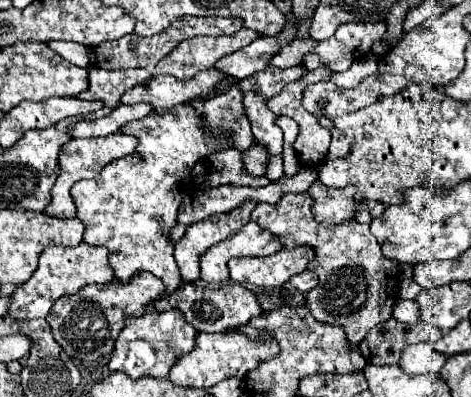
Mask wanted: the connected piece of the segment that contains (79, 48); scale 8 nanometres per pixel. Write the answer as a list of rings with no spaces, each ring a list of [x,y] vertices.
[[[49,41],[47,45],[53,51],[57,51],[57,54],[61,55],[63,59],[74,65],[79,67],[89,67],[91,65],[93,55],[91,55],[89,47],[85,45],[73,41],[71,43],[67,43],[67,41]]]

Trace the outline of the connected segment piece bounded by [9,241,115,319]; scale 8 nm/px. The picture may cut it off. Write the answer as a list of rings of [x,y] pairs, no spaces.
[[[85,241],[77,247],[47,247],[39,257],[39,267],[33,277],[13,293],[9,313],[15,319],[45,317],[59,297],[71,295],[89,283],[109,283],[113,279],[115,275],[109,265],[109,251],[105,247],[91,247]]]

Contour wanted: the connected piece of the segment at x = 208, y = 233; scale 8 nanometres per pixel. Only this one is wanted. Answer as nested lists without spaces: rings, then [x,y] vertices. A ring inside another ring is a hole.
[[[245,201],[239,209],[231,213],[221,213],[219,217],[207,217],[199,221],[199,225],[191,225],[187,233],[181,237],[175,249],[175,261],[183,281],[197,281],[199,279],[199,257],[211,245],[231,237],[237,233],[245,223],[249,223],[251,211],[257,207],[255,201]]]

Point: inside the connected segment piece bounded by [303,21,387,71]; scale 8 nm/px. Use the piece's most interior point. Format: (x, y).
(352, 41)

